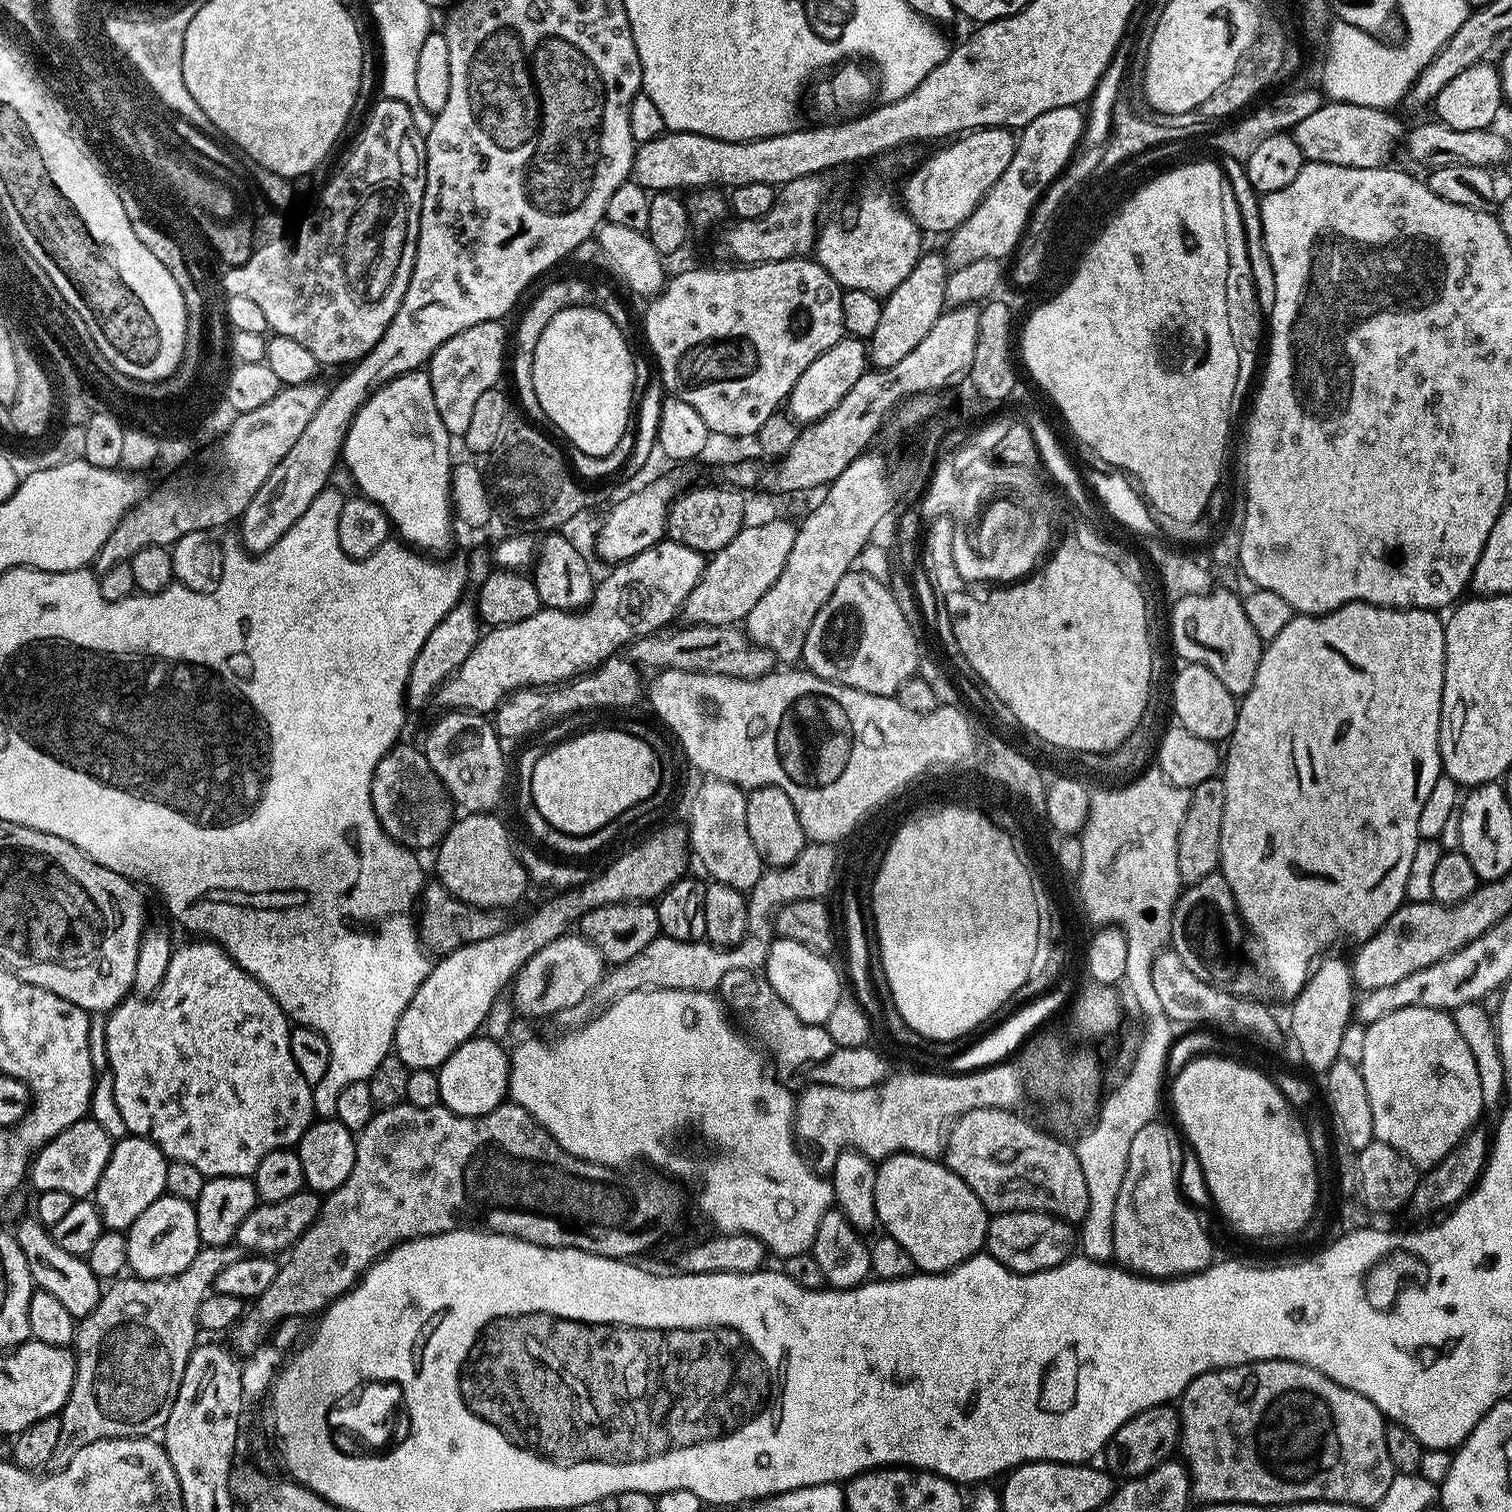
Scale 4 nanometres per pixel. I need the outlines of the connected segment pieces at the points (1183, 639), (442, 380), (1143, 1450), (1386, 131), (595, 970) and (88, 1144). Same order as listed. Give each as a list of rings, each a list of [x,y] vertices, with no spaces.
[[[1217,587],[1200,596],[1179,597],[1172,608],[1172,644],[1181,656],[1181,661],[1206,666],[1218,678],[1218,682],[1226,686],[1226,690],[1230,690],[1237,698],[1243,698],[1250,686],[1254,686],[1254,674],[1258,674],[1262,641],[1258,634],[1254,634],[1254,626],[1250,626],[1250,621],[1246,619],[1243,599],[1235,591],[1232,592]]]
[[[498,320],[478,322],[478,326],[470,326],[470,330],[462,330],[462,334],[454,334],[454,338],[442,342],[426,365],[434,390],[434,406],[438,406],[438,414],[448,435],[453,438],[463,437],[470,426],[474,402],[478,402],[478,397],[501,383],[500,371],[506,368],[504,326]]]
[[[1171,1403],[1142,1410],[1130,1418],[1110,1438],[1102,1453],[1102,1464],[1113,1477],[1141,1476],[1163,1464],[1180,1447],[1180,1414]]]
[[[1326,102],[1314,114],[1309,114],[1303,122],[1298,122],[1294,130],[1296,144],[1302,150],[1305,161],[1313,164],[1333,164],[1334,166],[1350,166],[1351,168],[1382,168],[1389,163],[1392,147],[1396,139],[1403,137],[1406,128],[1400,125],[1400,120],[1391,111],[1357,104],[1337,104]]]
[[[567,932],[536,951],[520,969],[510,990],[513,1011],[519,1017],[553,1017],[558,1010],[580,1002],[598,984],[605,971],[606,961],[601,952],[583,936]]]
[[[85,1118],[74,1122],[74,1126],[62,1130],[62,1134],[46,1142],[33,1156],[30,1184],[32,1180],[37,1193],[62,1190],[62,1194],[70,1194],[74,1198],[91,1197],[102,1178],[102,1170],[106,1170],[113,1143],[114,1140],[95,1120]]]

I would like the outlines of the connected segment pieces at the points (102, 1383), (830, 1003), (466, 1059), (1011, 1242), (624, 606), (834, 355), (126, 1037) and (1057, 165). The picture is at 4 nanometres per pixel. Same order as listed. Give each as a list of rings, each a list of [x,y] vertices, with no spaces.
[[[235,1242],[222,1246],[204,1246],[194,1262],[190,1262],[190,1266],[186,1266],[186,1270],[176,1276],[167,1276],[161,1280],[117,1278],[103,1289],[96,1309],[76,1325],[74,1386],[60,1411],[60,1436],[52,1456],[45,1464],[47,1473],[61,1472],[79,1450],[93,1442],[149,1435],[164,1426],[174,1398],[177,1397],[186,1362],[198,1343],[198,1306],[213,1291],[217,1274],[226,1270],[226,1266],[234,1266],[234,1262],[242,1262],[245,1255],[245,1249]]]
[[[781,936],[773,939],[770,954],[762,969],[763,975],[768,977],[770,986],[774,986],[774,994],[778,994],[778,998],[782,998],[782,1002],[786,1002],[786,1006],[790,1006],[790,1010],[794,1010],[794,1014],[798,1014],[798,1018],[802,1018],[802,1022],[807,1024],[827,1025],[834,1006],[838,1006],[838,1002],[842,998],[842,992],[840,992],[841,969],[839,972],[828,959],[829,957],[825,953],[815,952],[810,950],[810,946],[802,946],[802,942],[794,942],[790,938]]]
[[[477,1034],[462,1042],[438,1070],[440,1077],[440,1104],[459,1116],[490,1114],[499,1104],[505,1103],[510,1082],[509,1049],[503,1048],[499,1039],[487,1034]]]
[[[1001,1212],[993,1215],[988,1221],[987,1255],[993,1256],[999,1264],[1006,1266],[1011,1272],[1027,1274],[1056,1268],[1059,1264],[1064,1264],[1070,1259],[1077,1244],[1078,1236],[1073,1225],[1067,1220],[1050,1215],[1049,1212]]]
[[[665,538],[659,544],[642,550],[642,554],[633,560],[624,560],[615,565],[609,571],[612,573],[597,583],[596,593],[585,608],[567,612],[541,607],[539,612],[530,614],[530,618],[522,618],[522,622],[501,628],[489,627],[481,635],[474,650],[470,650],[470,658],[466,658],[466,662],[462,662],[455,674],[437,690],[435,703],[440,703],[444,710],[492,714],[509,694],[519,688],[547,688],[591,672],[611,656],[617,655],[625,646],[632,644],[637,637],[648,636],[671,625],[671,620],[681,615],[686,598],[690,598],[690,590],[698,586],[698,578],[704,572],[705,563],[705,553],[680,544],[677,540]]]
[[[841,336],[837,344],[818,354],[818,358],[814,358],[814,362],[810,362],[806,370],[802,370],[802,378],[794,382],[792,392],[787,398],[787,415],[800,426],[821,420],[823,416],[830,414],[830,410],[834,410],[834,406],[838,406],[838,402],[842,402],[842,398],[846,398],[846,394],[850,394],[850,386],[854,386],[854,382],[858,382],[858,378],[862,378],[862,374],[869,371],[869,368],[869,345],[857,336]]]
[[[196,938],[193,944],[184,944],[173,951],[166,976],[158,986],[158,990],[145,998],[132,994],[111,1012],[107,1013],[104,1024],[104,1052],[108,1055],[107,1071],[112,1073],[114,1084],[114,1102],[122,1114],[127,1131],[134,1136],[141,1136],[163,1150],[169,1160],[190,1162],[198,1170],[202,1170],[205,1178],[214,1176],[247,1176],[255,1177],[258,1162],[266,1158],[276,1148],[292,1148],[299,1145],[300,1139],[308,1125],[313,1123],[312,1107],[313,1085],[302,1078],[302,1070],[294,1066],[294,1054],[290,1054],[290,1021],[285,1016],[280,1004],[271,994],[257,982],[248,972],[240,967],[237,961],[228,956],[228,951],[219,944],[207,939]]]
[[[1062,106],[1058,110],[1046,110],[1046,114],[1038,114],[1034,122],[1030,122],[1019,133],[1016,153],[1006,166],[1002,178],[982,198],[982,202],[947,237],[948,252],[946,259],[952,268],[970,266],[970,262],[978,262],[978,258],[990,258],[1003,261],[1004,256],[1011,257],[1015,253],[1020,237],[1025,235],[1028,215],[1036,203],[1041,203],[1044,191],[1056,181],[1068,166],[1073,152],[1077,151],[1080,137],[1084,134],[1086,116],[1079,107]]]

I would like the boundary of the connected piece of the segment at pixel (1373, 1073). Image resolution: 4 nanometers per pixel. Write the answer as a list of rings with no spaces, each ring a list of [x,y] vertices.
[[[1406,1006],[1405,1009],[1394,1011],[1387,1014],[1384,1018],[1378,1019],[1373,1024],[1366,1027],[1366,1047],[1362,1053],[1360,1073],[1362,1078],[1366,1078],[1366,1094],[1370,1094],[1370,1111],[1374,1114],[1374,1137],[1375,1139],[1386,1142],[1386,1146],[1394,1146],[1402,1155],[1412,1163],[1417,1170],[1427,1170],[1433,1168],[1454,1146],[1460,1144],[1460,1140],[1471,1128],[1477,1127],[1481,1123],[1480,1115],[1485,1115],[1482,1102],[1481,1083],[1478,1078],[1478,1069],[1475,1066],[1474,1057],[1470,1052],[1470,1047],[1466,1044],[1462,1035],[1458,1032],[1455,1022],[1451,1015],[1442,1009],[1428,1009],[1426,1006]]]

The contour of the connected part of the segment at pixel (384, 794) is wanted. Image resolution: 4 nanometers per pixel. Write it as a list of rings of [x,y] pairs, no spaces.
[[[397,742],[378,762],[372,779],[372,805],[382,830],[391,840],[406,848],[435,849],[454,823],[454,801],[444,783],[430,770],[423,751],[412,744]]]

